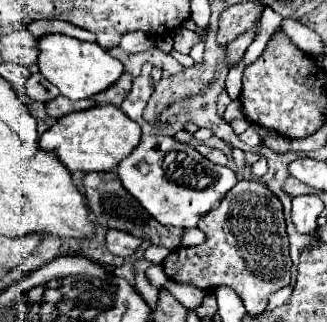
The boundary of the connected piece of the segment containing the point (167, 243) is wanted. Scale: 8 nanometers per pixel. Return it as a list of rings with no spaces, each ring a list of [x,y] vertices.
[[[109,171],[109,173],[85,173],[83,189],[85,189],[87,205],[89,205],[89,209],[95,215],[99,225],[107,225],[111,229],[131,233],[131,235],[135,235],[139,239],[149,241],[151,245],[163,245],[163,247],[169,247],[169,249],[181,247],[183,229],[165,227],[165,225],[157,223],[153,217],[149,217],[149,213],[145,213],[145,209],[141,209],[141,205],[125,191],[125,187],[121,185],[115,171]]]

